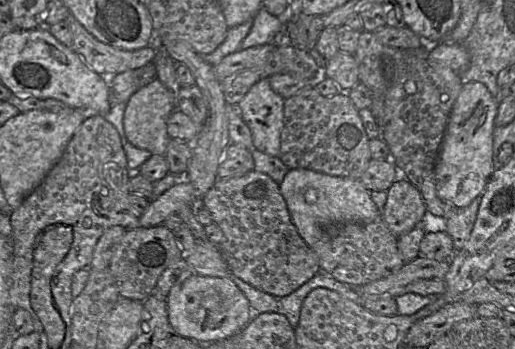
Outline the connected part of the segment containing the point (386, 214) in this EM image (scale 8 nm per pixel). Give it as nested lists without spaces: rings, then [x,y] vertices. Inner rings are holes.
[[[403,176],[387,190],[382,218],[397,238],[411,231],[423,221],[426,205],[418,188]]]

